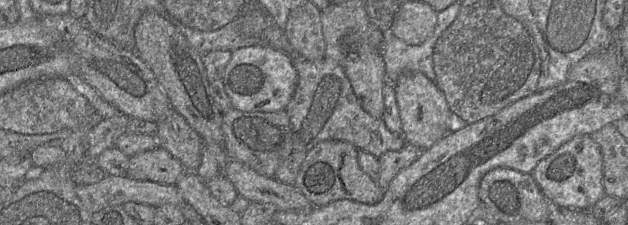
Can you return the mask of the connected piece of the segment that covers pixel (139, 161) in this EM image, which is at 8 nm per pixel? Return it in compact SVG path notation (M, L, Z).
M157 146L130 158L126 176L161 184L176 184L186 172L182 163L164 148Z

